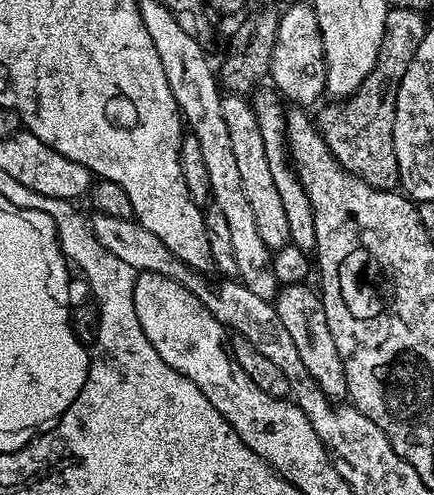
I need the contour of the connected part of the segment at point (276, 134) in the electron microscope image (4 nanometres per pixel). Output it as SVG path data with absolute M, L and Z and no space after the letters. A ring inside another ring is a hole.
M259 88L254 91L251 103L256 114L256 122L262 135L263 146L266 147L267 162L270 164L271 178L274 179L275 190L282 199L283 210L286 211L288 234L290 243L306 253L315 250L315 222L314 211L311 210L310 199L299 182L294 165L288 158L288 140L286 138L286 107L282 97L276 89Z

